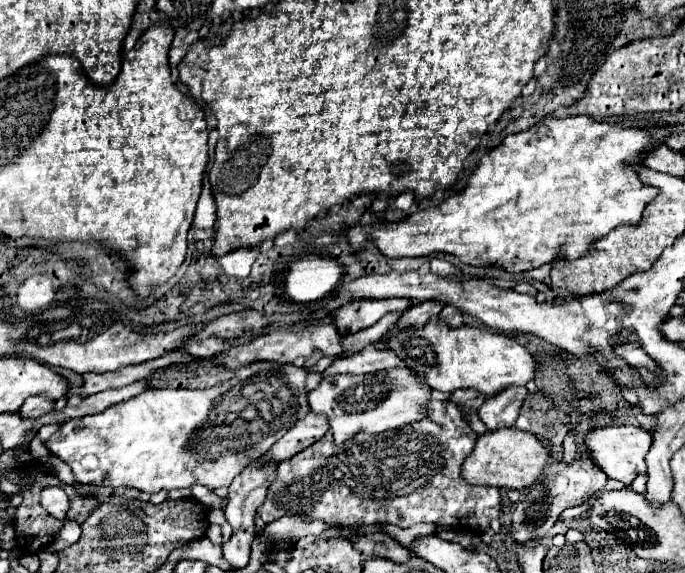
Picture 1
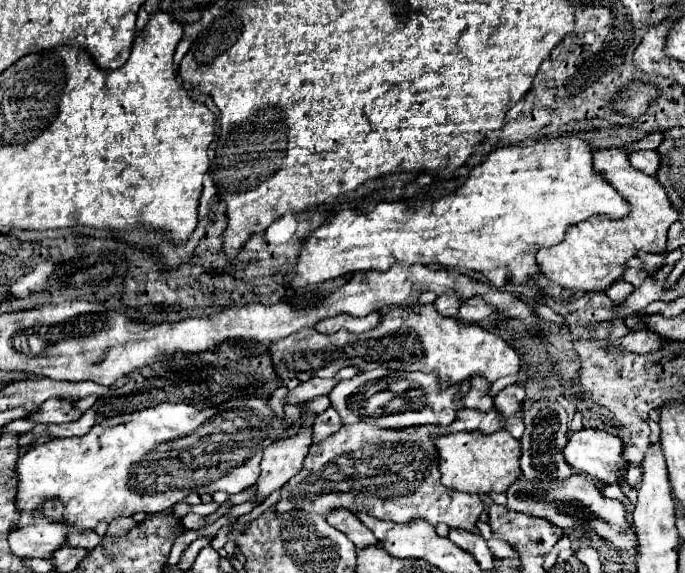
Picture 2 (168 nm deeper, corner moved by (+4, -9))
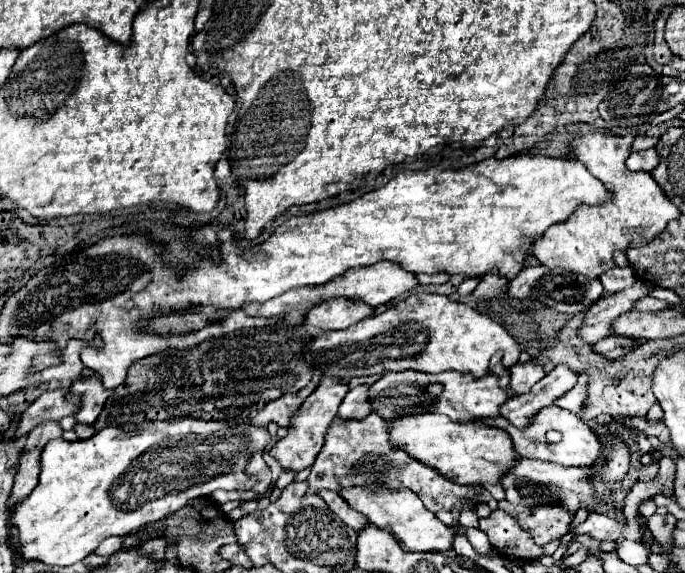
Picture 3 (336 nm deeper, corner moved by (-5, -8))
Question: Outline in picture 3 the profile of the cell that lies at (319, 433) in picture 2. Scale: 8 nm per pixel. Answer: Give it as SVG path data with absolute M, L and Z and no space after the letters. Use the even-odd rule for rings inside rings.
M361 386L361 388L355 388L355 390L347 392L347 396L343 398L343 402L339 406L339 418L361 420L371 412L369 404L367 404L367 398L365 398L365 390L367 390L367 386Z

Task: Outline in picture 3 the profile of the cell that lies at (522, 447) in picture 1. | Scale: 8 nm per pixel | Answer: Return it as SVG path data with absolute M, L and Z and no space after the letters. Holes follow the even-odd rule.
M419 414L409 418L399 418L391 426L391 442L411 454L411 458L419 458L427 466L433 466L447 480L455 484L469 486L489 486L501 484L501 478L513 470L519 460L509 434L501 428L491 428L483 422L469 424L453 424L443 414Z

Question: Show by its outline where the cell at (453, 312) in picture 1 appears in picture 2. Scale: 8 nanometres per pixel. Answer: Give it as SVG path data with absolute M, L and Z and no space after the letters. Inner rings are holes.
M480 297L476 299L470 299L468 303L464 303L460 307L460 313L458 313L458 319L460 321L482 321L486 319L488 315L492 315L496 309L494 307L488 307L488 303L482 303Z

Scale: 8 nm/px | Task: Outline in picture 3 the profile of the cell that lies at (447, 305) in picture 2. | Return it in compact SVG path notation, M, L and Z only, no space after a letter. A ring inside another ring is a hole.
M495 270L495 272L489 272L489 274L481 276L477 288L475 288L471 294L473 294L475 298L479 298L479 300L491 300L491 298L495 298L501 290L505 292L507 284L509 284L509 280L501 278L501 276L497 274L497 270Z

